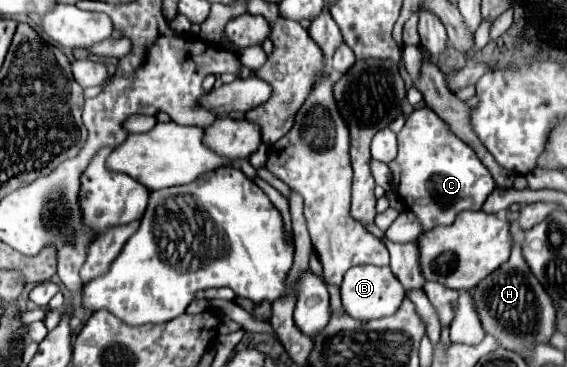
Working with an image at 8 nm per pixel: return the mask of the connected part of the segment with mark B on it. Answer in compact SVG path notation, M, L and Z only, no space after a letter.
M358 265L352 267L342 281L342 303L346 313L358 321L372 321L382 319L398 311L400 303L406 297L404 287L400 287L398 279L392 275L390 267L376 267L376 265Z

